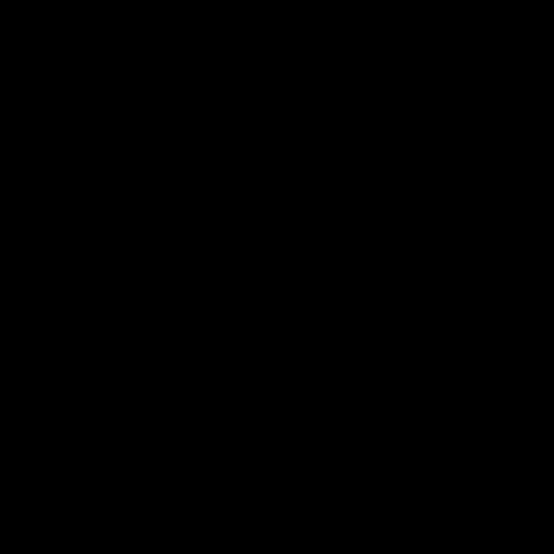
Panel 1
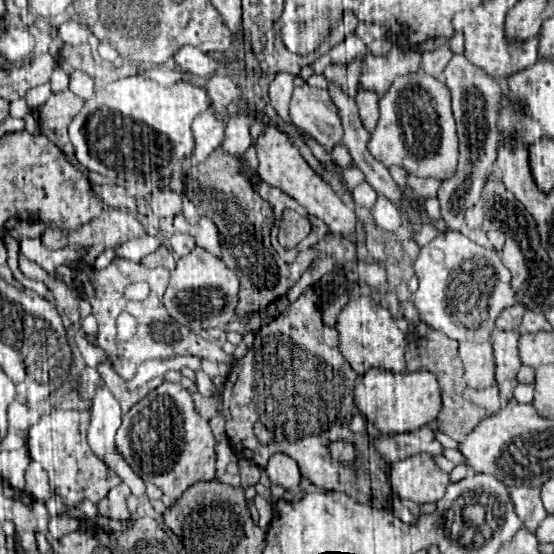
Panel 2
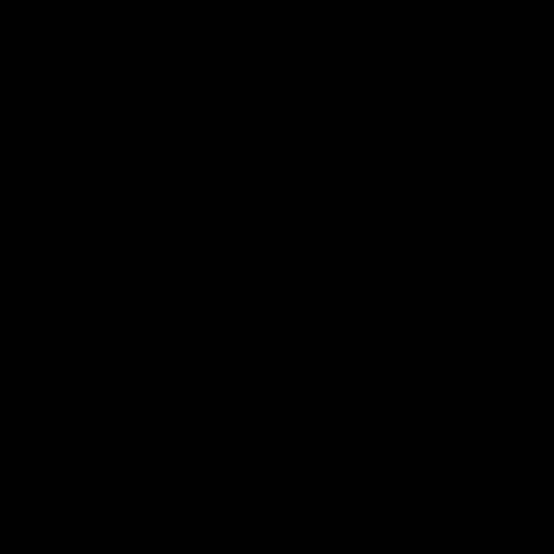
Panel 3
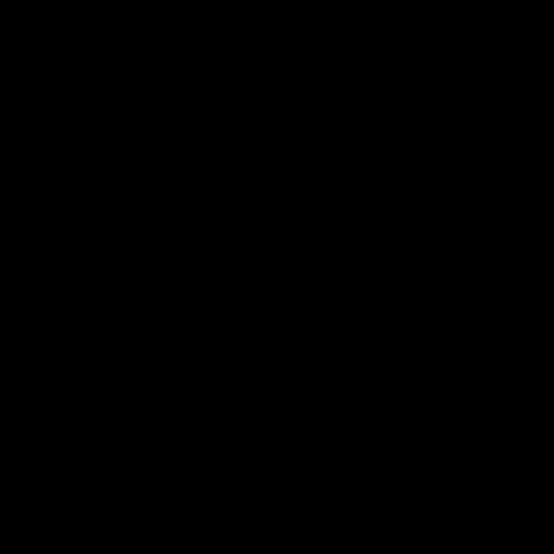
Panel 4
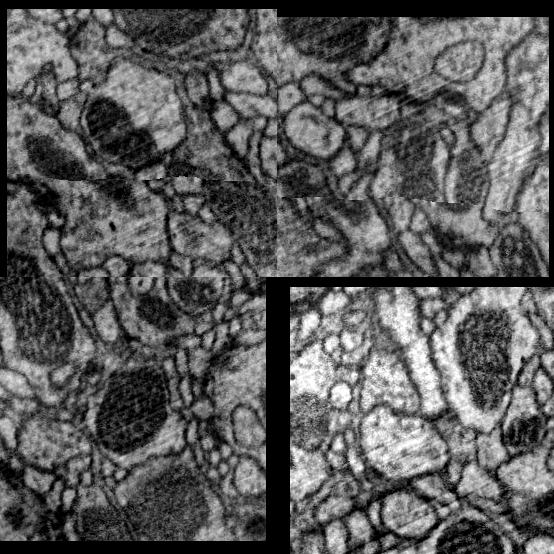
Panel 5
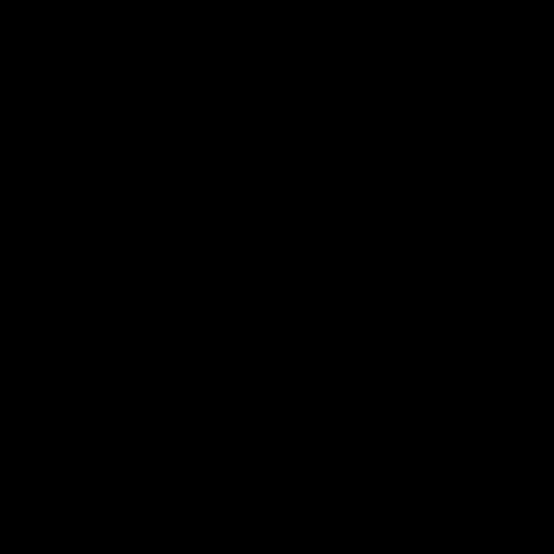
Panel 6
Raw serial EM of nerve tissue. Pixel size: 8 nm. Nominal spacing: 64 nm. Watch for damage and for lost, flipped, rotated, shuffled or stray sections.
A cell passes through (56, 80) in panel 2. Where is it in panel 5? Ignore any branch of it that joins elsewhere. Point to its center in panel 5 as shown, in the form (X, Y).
(66, 91)

